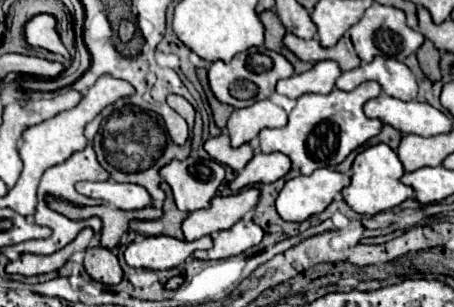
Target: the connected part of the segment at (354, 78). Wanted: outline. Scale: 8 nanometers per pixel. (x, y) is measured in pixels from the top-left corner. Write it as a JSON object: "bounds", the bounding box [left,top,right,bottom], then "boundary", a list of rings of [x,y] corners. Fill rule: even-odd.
{"bounds":[336,56,418,100],"boundary":[[[376,56],[372,62],[362,64],[354,70],[342,72],[340,78],[336,80],[336,88],[354,90],[358,84],[368,80],[376,80],[388,96],[400,100],[416,100],[418,84],[412,70],[404,62],[398,62],[394,58],[382,58],[382,56]]]}

